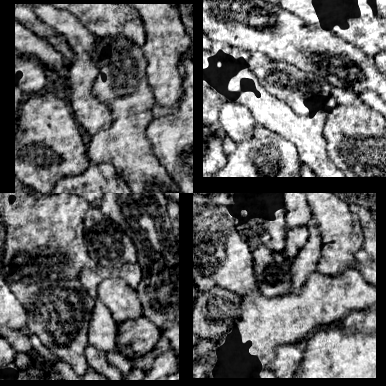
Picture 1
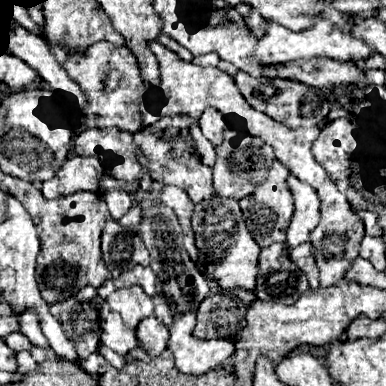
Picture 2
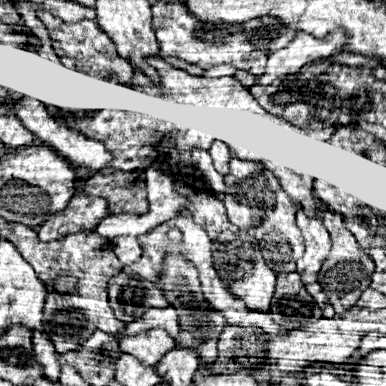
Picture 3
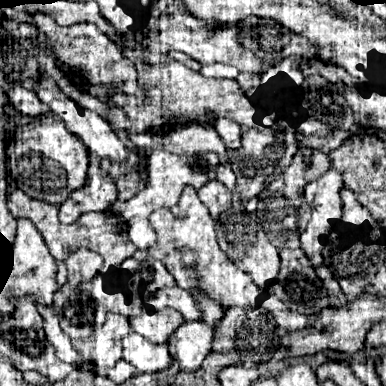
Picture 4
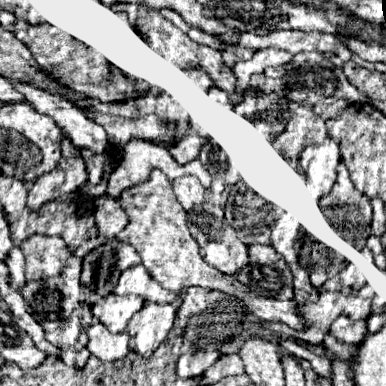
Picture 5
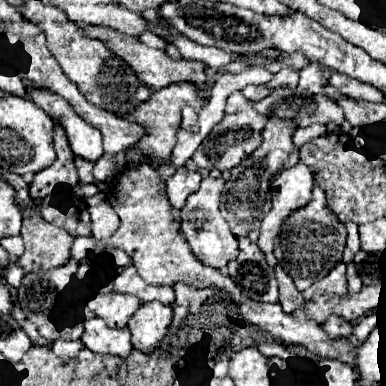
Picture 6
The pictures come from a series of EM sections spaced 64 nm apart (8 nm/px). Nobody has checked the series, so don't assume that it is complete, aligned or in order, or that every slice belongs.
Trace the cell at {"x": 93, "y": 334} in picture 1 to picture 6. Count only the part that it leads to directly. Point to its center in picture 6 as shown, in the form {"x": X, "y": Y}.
{"x": 98, "y": 337}

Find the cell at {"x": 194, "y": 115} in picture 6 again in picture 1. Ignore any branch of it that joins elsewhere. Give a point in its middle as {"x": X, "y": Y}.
{"x": 238, "y": 122}

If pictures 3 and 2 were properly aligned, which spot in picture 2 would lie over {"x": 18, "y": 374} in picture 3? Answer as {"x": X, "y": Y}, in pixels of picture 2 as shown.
{"x": 7, "y": 332}

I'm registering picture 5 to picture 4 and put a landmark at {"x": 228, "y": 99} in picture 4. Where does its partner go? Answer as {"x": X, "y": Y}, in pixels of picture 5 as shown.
{"x": 219, "y": 72}

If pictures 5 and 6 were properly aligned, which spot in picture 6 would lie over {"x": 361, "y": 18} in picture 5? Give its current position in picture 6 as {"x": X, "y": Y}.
{"x": 344, "y": 45}

